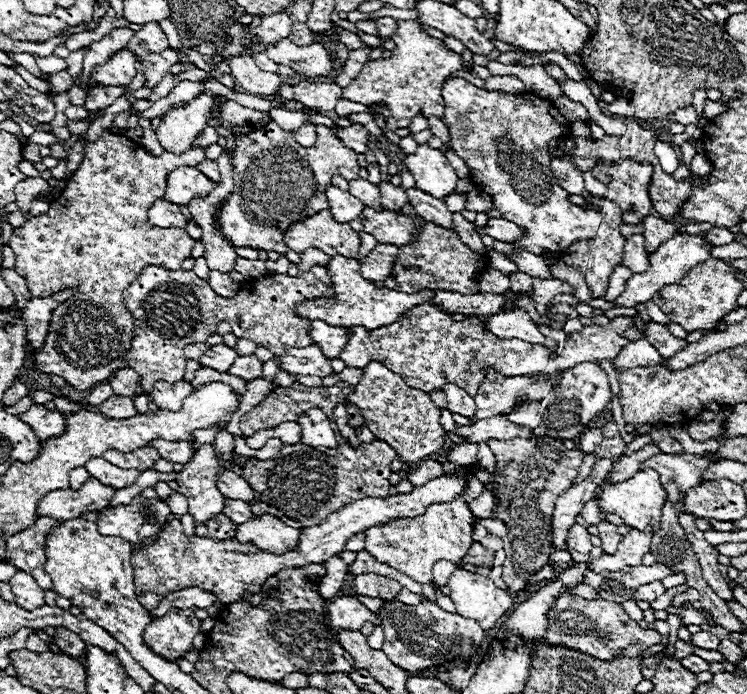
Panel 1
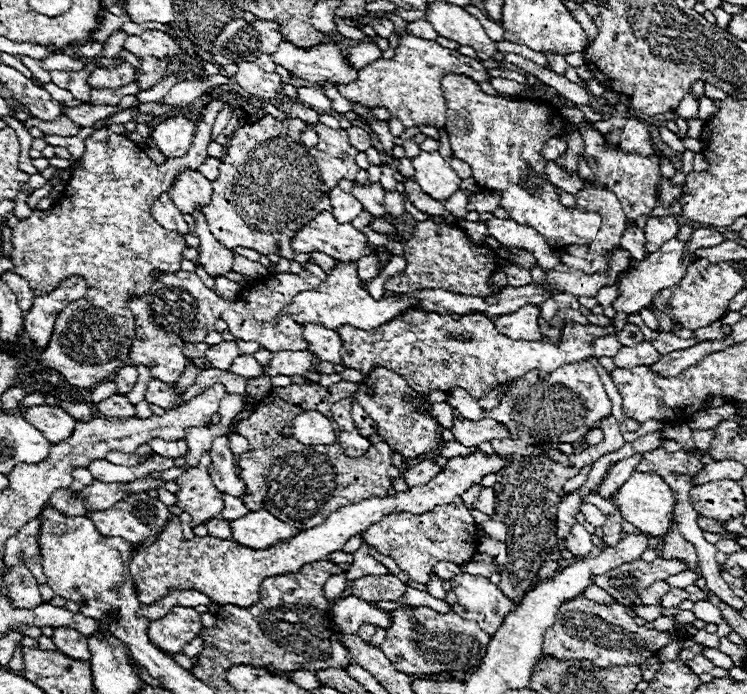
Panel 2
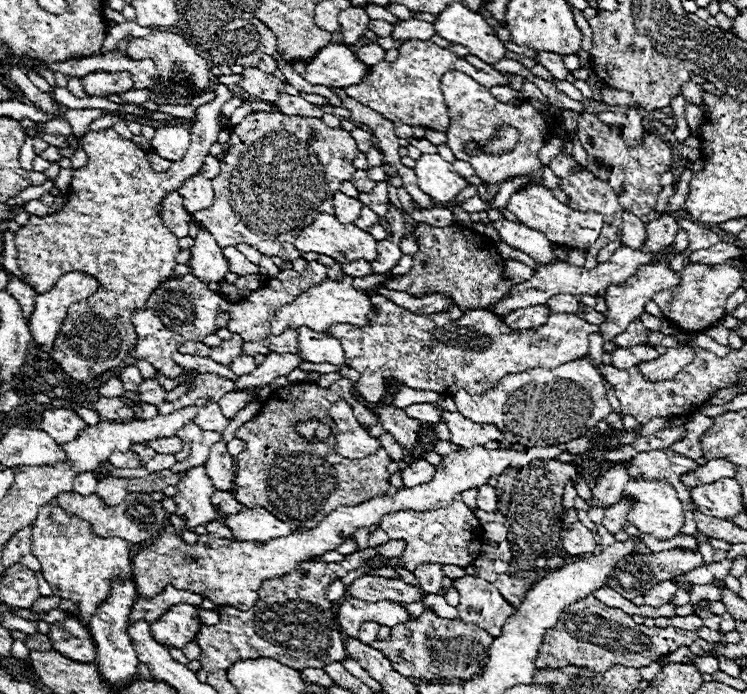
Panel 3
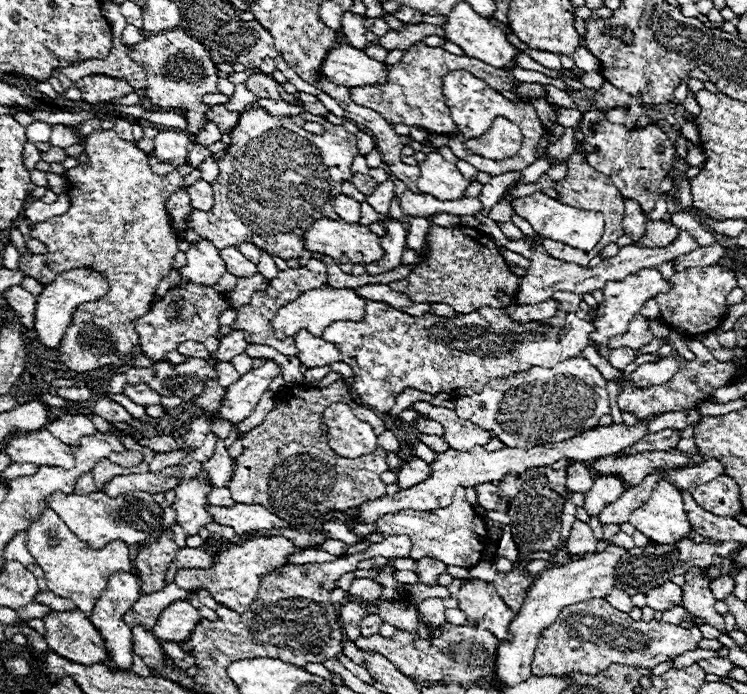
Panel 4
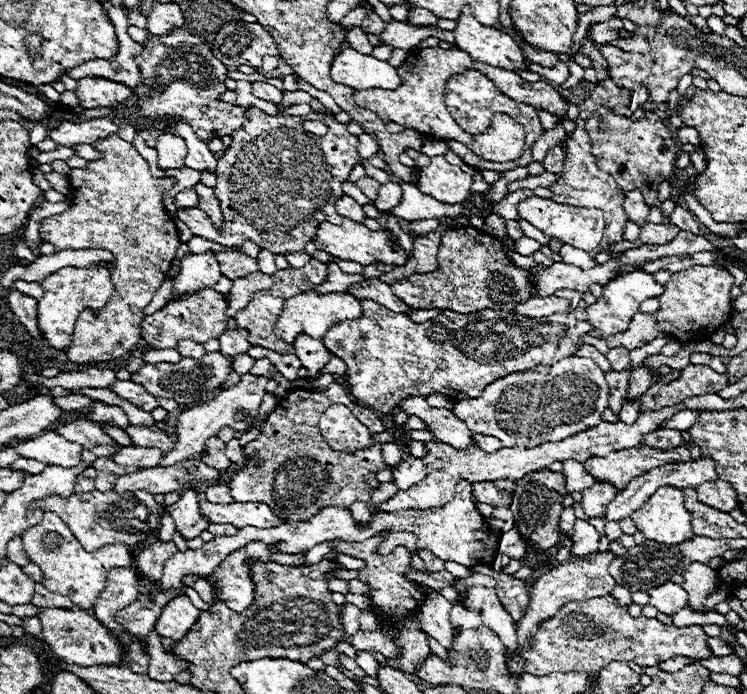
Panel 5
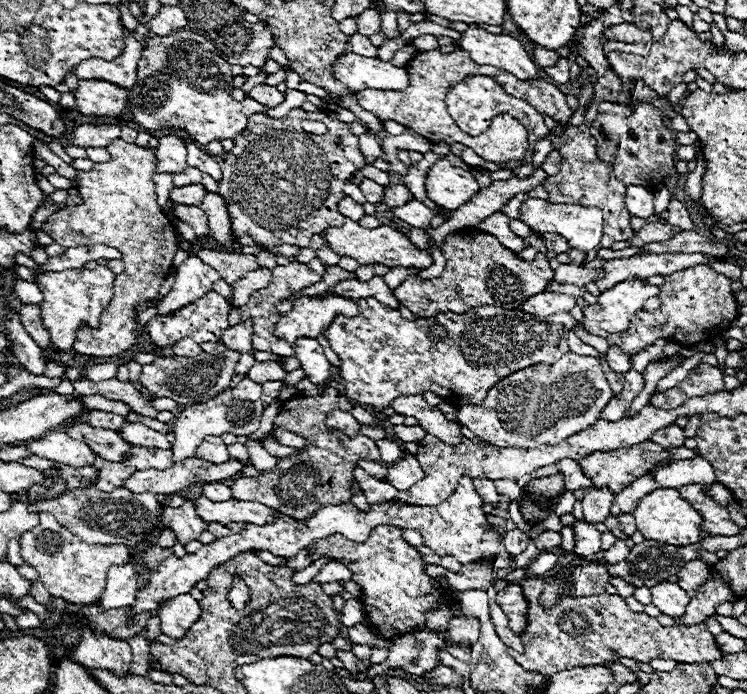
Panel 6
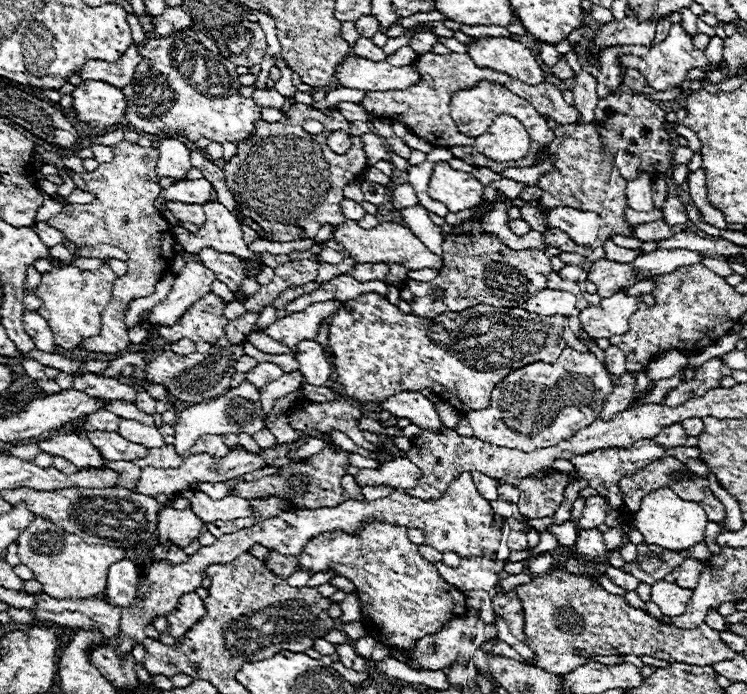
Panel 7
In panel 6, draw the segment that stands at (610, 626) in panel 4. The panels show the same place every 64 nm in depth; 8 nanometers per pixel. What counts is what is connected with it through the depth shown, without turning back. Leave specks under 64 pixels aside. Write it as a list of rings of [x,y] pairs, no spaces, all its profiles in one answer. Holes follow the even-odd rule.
[[[542,578],[520,580],[524,598],[528,602],[528,624],[522,634],[524,654],[510,650],[512,658],[544,676],[552,676],[562,670],[576,666],[604,664],[614,658],[632,658],[636,662],[648,662],[652,658],[676,660],[684,664],[694,662],[714,662],[724,658],[716,646],[714,636],[708,632],[706,624],[696,626],[662,626],[656,618],[650,618],[644,612],[632,612],[624,598],[616,594],[598,594],[598,596],[562,596],[552,608],[542,608],[540,594],[544,592]]]

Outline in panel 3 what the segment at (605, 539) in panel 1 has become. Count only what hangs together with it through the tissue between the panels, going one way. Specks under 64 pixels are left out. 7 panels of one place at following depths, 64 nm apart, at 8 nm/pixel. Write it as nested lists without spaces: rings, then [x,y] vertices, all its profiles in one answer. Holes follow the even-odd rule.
[[[624,496],[620,502],[604,508],[604,520],[602,520],[602,526],[610,532],[610,534],[616,534],[618,530],[622,530],[622,526],[626,524],[626,516],[632,508],[632,498],[630,496]]]

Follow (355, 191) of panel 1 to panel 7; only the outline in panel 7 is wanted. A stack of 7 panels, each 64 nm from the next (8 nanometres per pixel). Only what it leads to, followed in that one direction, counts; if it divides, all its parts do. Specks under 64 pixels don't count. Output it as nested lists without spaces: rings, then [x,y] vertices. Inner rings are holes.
[[[402,184],[402,186],[396,186],[392,190],[392,206],[396,210],[402,210],[402,208],[412,208],[418,204],[418,196],[414,192],[414,188],[410,184]]]

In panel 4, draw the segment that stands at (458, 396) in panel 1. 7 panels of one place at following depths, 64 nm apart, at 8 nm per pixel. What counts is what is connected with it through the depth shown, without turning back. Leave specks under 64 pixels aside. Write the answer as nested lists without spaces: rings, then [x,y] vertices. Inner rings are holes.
[[[572,358],[572,360],[556,364],[554,368],[530,368],[528,372],[510,374],[506,378],[496,378],[484,388],[482,394],[460,396],[456,400],[454,412],[460,418],[472,422],[474,426],[494,432],[508,448],[514,448],[514,446],[534,448],[534,446],[544,446],[550,442],[562,442],[572,436],[578,436],[580,432],[596,428],[600,418],[610,412],[610,400],[608,400],[606,380],[598,372],[598,368],[594,368],[586,358]]]

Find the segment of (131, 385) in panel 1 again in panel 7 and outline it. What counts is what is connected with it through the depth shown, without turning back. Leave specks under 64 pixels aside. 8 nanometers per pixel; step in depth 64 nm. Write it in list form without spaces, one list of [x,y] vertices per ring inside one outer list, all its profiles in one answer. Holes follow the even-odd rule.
[[[226,336],[218,340],[216,346],[210,348],[210,352],[194,352],[188,356],[180,356],[174,354],[170,350],[166,350],[164,354],[160,354],[158,358],[154,358],[146,368],[146,378],[154,380],[154,382],[164,382],[166,388],[170,390],[172,396],[176,396],[178,400],[184,402],[204,402],[210,398],[218,398],[222,396],[228,388],[230,388],[230,380],[236,374],[236,362],[240,360],[242,354],[242,346],[232,344]]]

